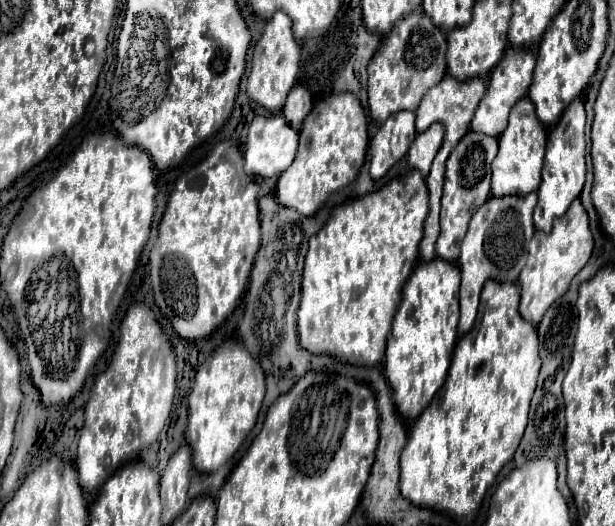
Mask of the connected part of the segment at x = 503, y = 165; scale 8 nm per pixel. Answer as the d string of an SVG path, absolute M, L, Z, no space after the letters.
M521 99L509 115L509 125L499 137L499 153L493 163L493 179L491 179L491 197L511 197L511 195L529 195L537 191L541 183L541 165L545 155L547 131L541 127L535 117L533 103L529 99Z

